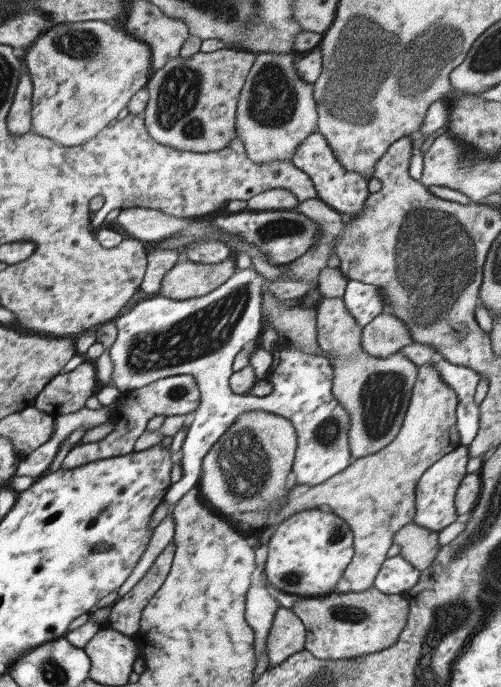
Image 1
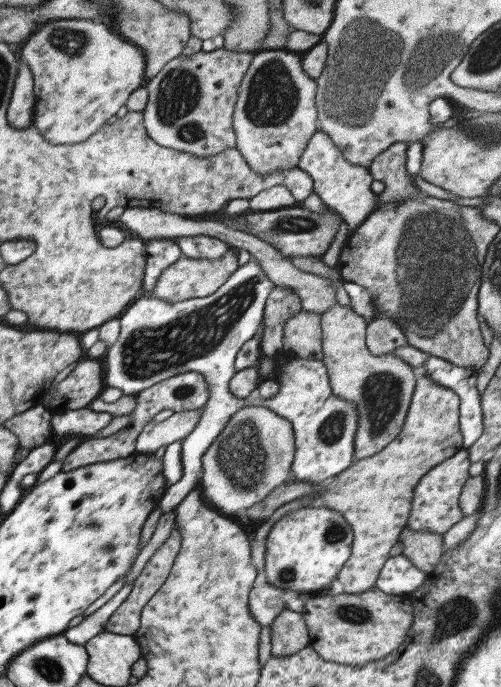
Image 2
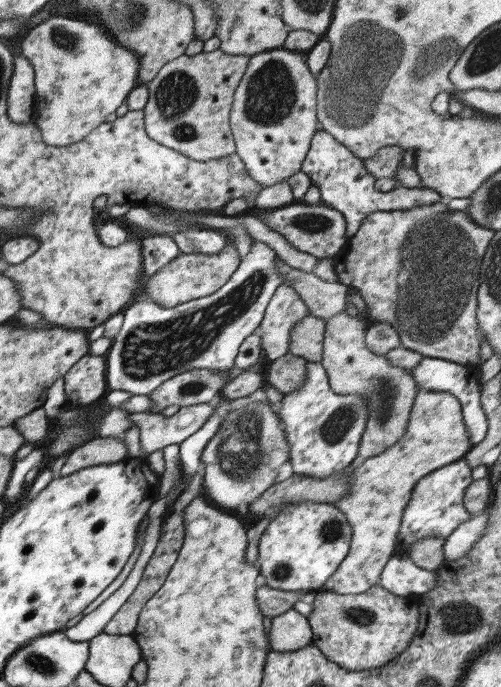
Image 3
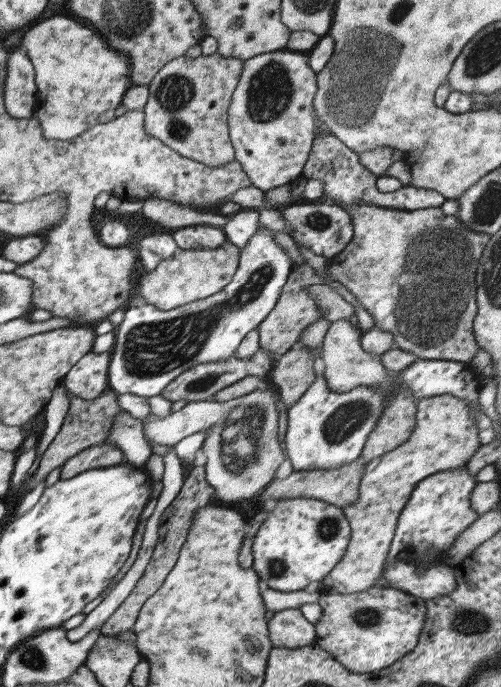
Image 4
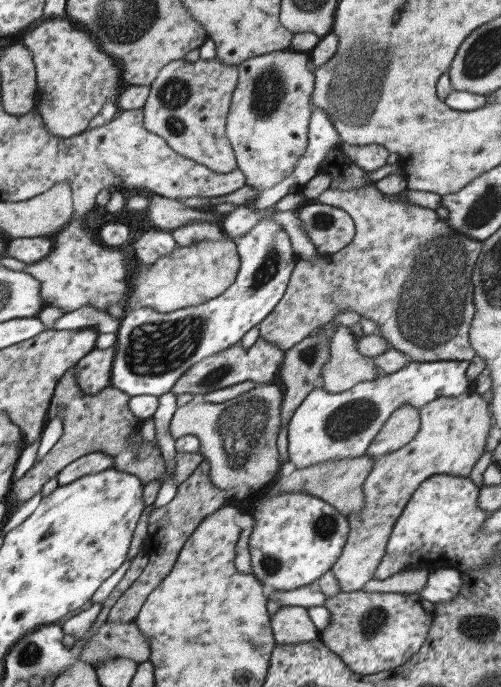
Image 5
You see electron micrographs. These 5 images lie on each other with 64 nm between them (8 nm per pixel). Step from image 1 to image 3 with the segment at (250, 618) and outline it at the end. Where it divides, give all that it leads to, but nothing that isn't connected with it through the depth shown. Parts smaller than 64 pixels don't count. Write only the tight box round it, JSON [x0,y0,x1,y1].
[255,582,315,618]

